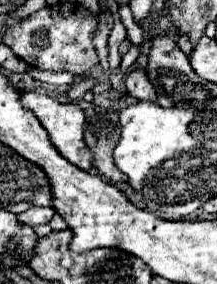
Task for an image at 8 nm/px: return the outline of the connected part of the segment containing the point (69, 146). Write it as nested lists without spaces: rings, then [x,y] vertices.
[[[23,91],[19,95],[19,101],[23,103],[25,109],[33,111],[35,117],[39,119],[39,123],[43,125],[43,129],[47,131],[51,143],[55,145],[55,149],[73,165],[77,165],[79,169],[91,169],[93,167],[93,155],[91,151],[85,147],[85,141],[83,141],[83,123],[85,123],[85,115],[83,115],[83,109],[77,105],[77,103],[61,103],[49,95],[43,95],[43,93],[35,93],[35,91]]]

